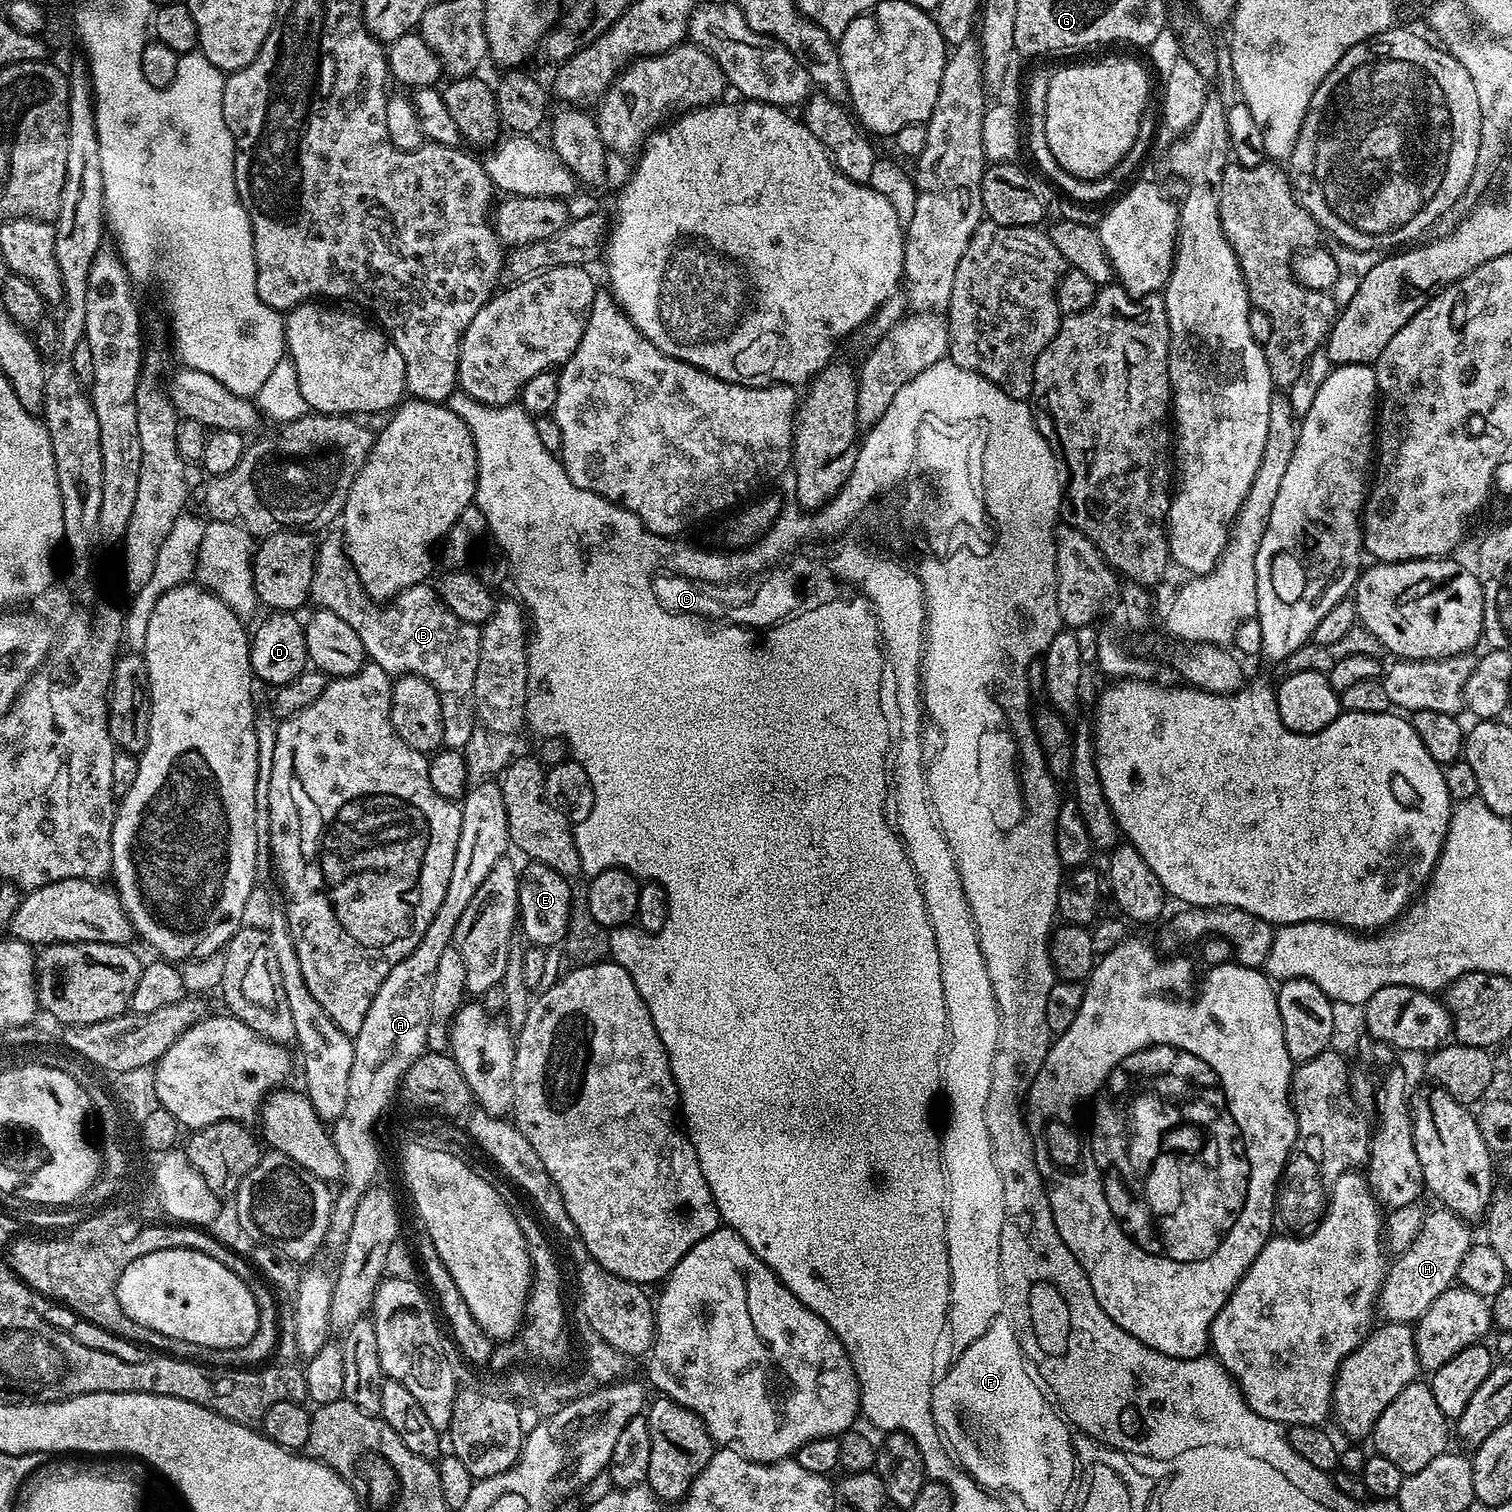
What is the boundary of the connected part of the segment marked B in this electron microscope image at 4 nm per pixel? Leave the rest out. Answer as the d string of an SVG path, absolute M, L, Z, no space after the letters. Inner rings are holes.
M328 530L323 533L324 537L319 537L316 545L316 565L314 566L314 578L312 579L312 595L310 597L311 603L316 608L325 608L334 614L338 614L338 618L342 618L342 622L346 622L354 629L354 634L358 634L358 638L362 638L362 646L366 653L367 659L371 663L382 666L382 670L391 674L393 677L397 676L421 676L426 678L426 682L430 682L430 686L434 686L434 690L438 690L438 698L442 702L442 726L444 727L444 748L455 748L463 750L465 746L471 744L472 733L474 731L474 713L472 710L472 691L474 690L474 674L478 674L478 650L480 649L480 630L481 625L471 624L470 622L462 622L462 618L458 618L458 614L454 614L448 607L444 605L443 600L440 599L439 591L435 587L432 588L428 582L421 582L410 586L399 596L395 597L391 602L385 603L381 606L377 601L372 600L364 592L362 582L358 578L358 574L354 570L351 560L348 558L348 553L344 546L343 531Z

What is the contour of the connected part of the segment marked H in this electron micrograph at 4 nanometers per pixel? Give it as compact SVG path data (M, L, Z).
M1443 1206L1437 1207L1437 1209L1437 1212L1429 1211L1425 1215L1422 1226L1416 1237L1410 1242L1410 1246L1401 1256L1397 1256L1391 1261L1390 1267L1384 1273L1384 1284L1380 1288L1378 1297L1378 1312L1379 1315L1384 1315L1385 1321L1394 1324L1412 1324L1419 1320L1420 1315L1430 1306L1430 1302L1434 1302L1434 1298L1438 1298L1438 1294L1453 1287L1458 1274L1458 1266L1462 1262L1462 1254L1466 1254L1466 1250L1471 1248L1474 1243L1472 1232L1468 1229L1471 1227L1463 1218L1449 1212Z

